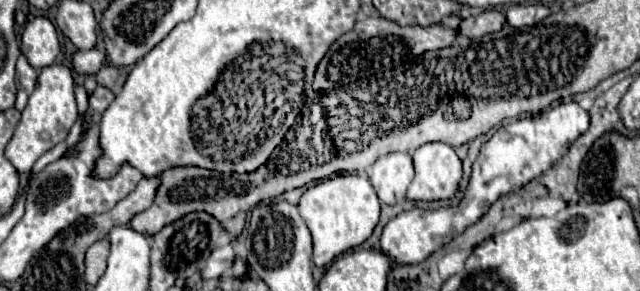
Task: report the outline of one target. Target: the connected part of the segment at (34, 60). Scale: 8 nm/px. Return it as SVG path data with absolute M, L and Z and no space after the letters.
M42 16L36 18L34 22L28 22L22 32L20 50L28 58L30 66L34 66L36 70L54 64L60 52L60 44L52 22Z

